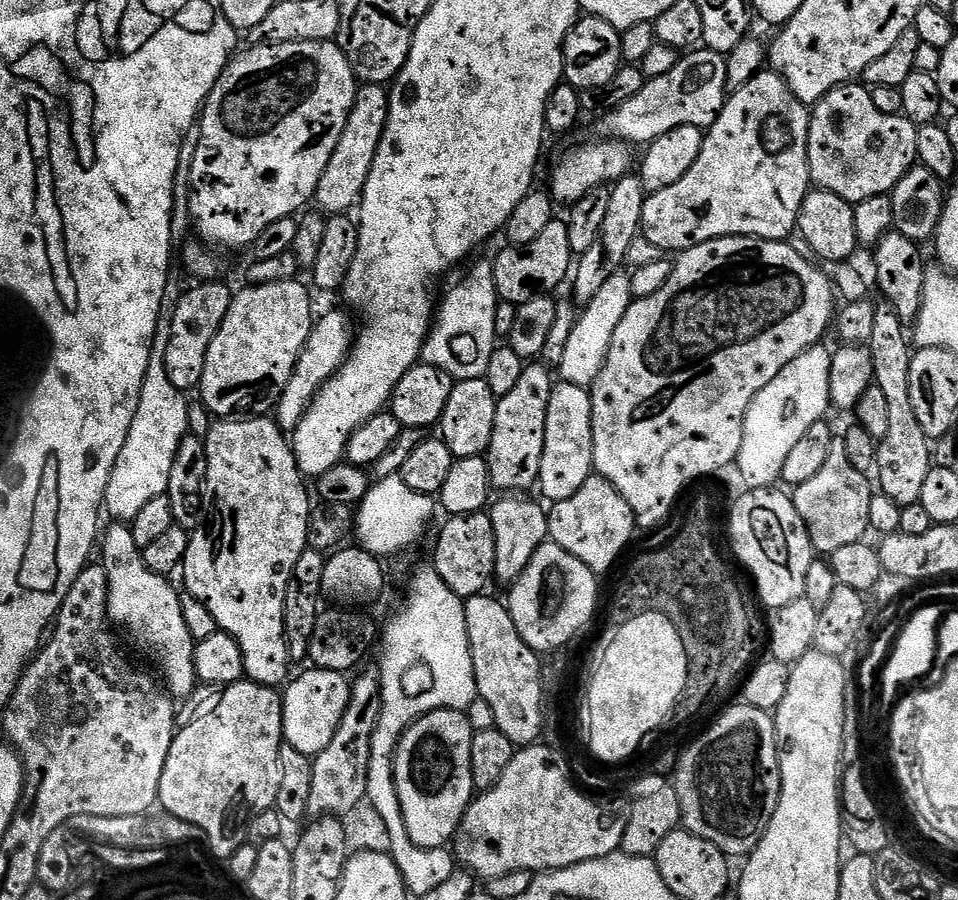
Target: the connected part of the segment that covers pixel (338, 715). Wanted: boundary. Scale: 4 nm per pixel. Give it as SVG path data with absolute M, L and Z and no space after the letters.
M315 666L309 667L309 672L304 672L300 677L289 679L286 687L282 692L282 699L284 701L284 744L292 747L302 756L314 758L318 754L322 754L322 750L326 750L326 746L330 746L330 742L334 742L334 734L338 734L338 726L342 722L342 718L346 714L348 709L348 703L352 697L352 684L350 683L349 677L343 672L334 672L332 670L326 670L325 668L317 668Z

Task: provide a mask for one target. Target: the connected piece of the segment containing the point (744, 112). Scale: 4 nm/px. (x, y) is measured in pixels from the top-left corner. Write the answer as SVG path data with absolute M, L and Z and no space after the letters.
M762 70L746 86L735 89L725 99L724 108L718 114L718 118L713 122L704 133L702 142L702 154L698 154L698 162L674 182L674 186L666 186L666 190L658 190L651 193L644 202L644 209L641 214L640 232L643 239L646 238L656 248L661 248L661 253L679 254L698 246L702 242L717 240L723 236L756 236L760 240L779 240L781 242L789 239L788 235L795 233L798 228L800 218L800 207L802 202L808 197L810 191L810 177L808 175L808 126L810 123L809 109L792 93L790 86L784 81L783 75L775 70Z

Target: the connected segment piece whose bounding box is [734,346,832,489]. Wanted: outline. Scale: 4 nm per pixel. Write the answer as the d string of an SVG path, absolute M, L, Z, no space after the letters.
M824 346L808 348L790 362L774 382L764 387L754 402L750 402L750 410L746 410L744 419L742 446L734 461L749 489L772 488L780 480L782 466L786 466L786 458L790 450L798 446L802 434L827 417L824 415L830 412L828 371L831 365L832 352L829 349L824 349Z

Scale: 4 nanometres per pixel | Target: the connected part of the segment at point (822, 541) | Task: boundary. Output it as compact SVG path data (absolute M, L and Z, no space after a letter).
M843 442L833 443L830 458L826 458L822 470L810 478L810 482L795 485L791 493L794 506L810 534L813 549L820 554L831 554L842 546L859 544L869 535L870 502L874 488L868 485L869 477L850 464Z

